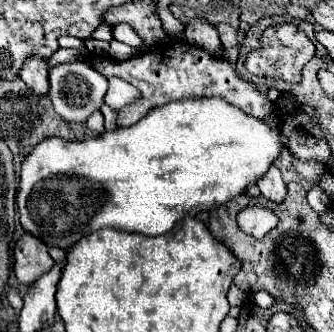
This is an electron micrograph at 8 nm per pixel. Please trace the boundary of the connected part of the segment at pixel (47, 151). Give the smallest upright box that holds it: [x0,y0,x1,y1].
[16,98,284,250]

